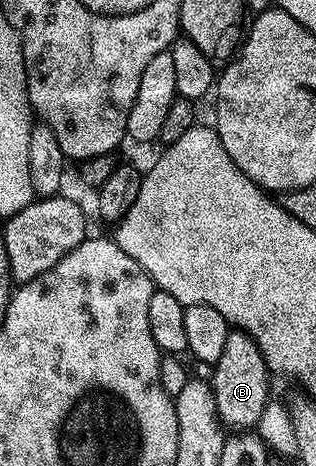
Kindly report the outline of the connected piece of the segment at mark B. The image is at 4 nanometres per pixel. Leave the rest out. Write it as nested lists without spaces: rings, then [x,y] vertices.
[[[229,330],[222,357],[212,368],[212,392],[218,405],[218,417],[232,433],[248,433],[259,428],[260,418],[270,401],[268,395],[270,372],[256,342],[246,332]]]

